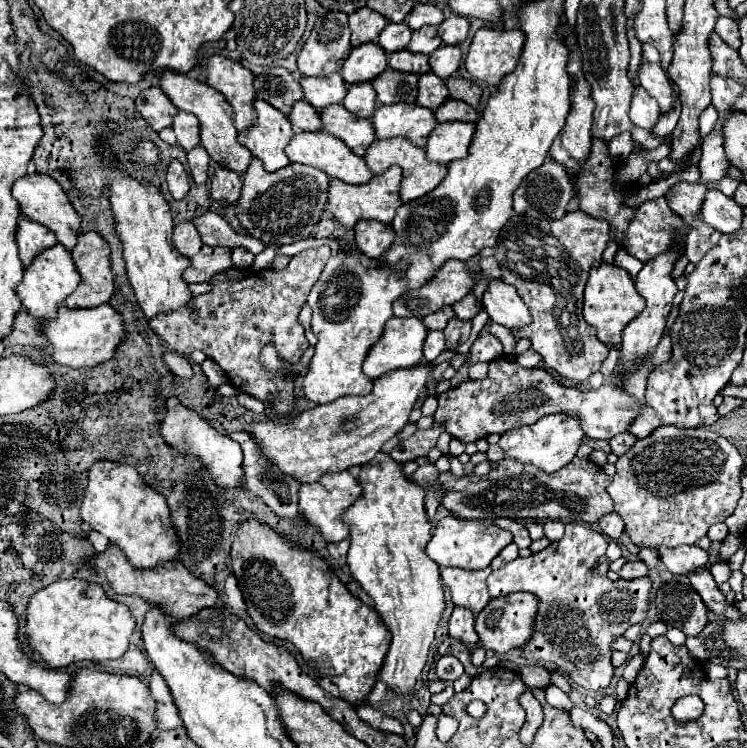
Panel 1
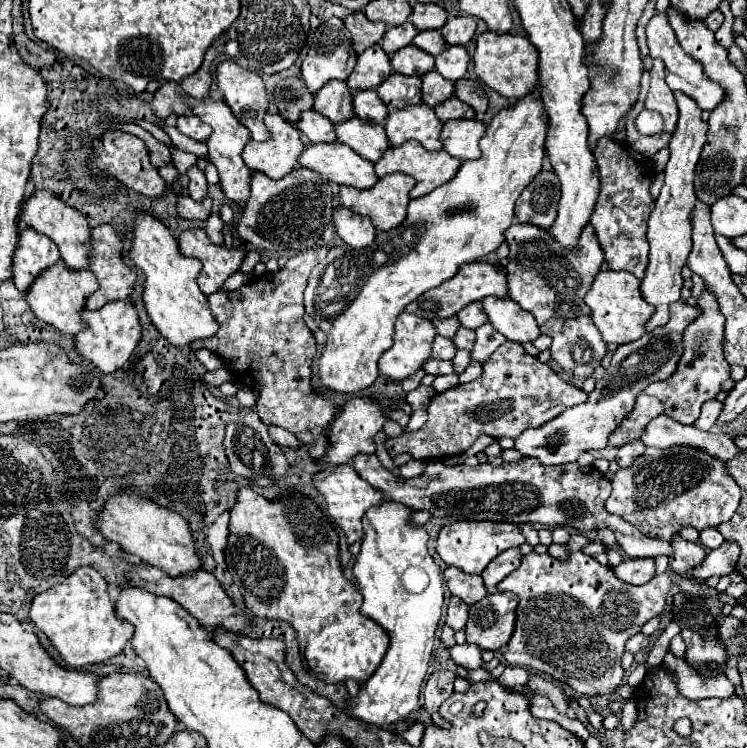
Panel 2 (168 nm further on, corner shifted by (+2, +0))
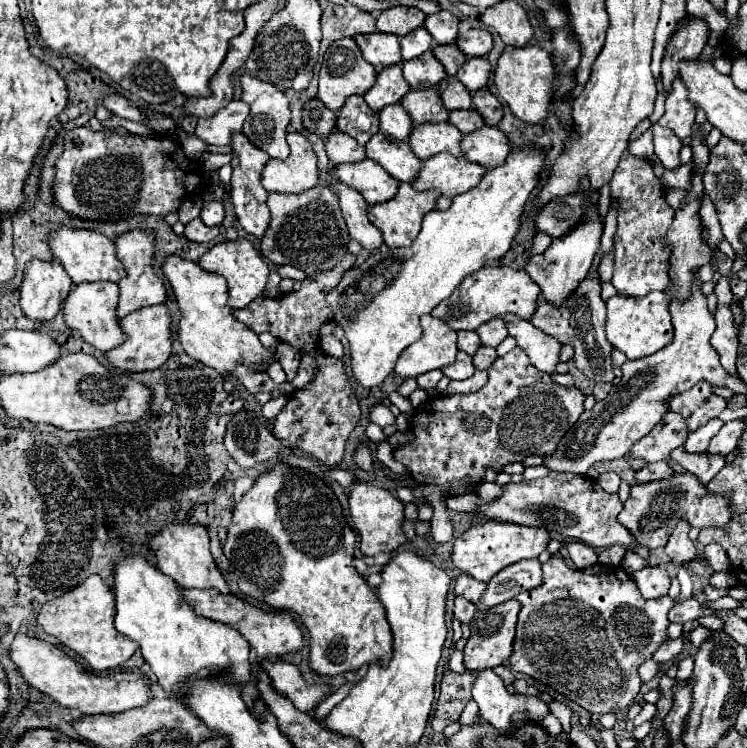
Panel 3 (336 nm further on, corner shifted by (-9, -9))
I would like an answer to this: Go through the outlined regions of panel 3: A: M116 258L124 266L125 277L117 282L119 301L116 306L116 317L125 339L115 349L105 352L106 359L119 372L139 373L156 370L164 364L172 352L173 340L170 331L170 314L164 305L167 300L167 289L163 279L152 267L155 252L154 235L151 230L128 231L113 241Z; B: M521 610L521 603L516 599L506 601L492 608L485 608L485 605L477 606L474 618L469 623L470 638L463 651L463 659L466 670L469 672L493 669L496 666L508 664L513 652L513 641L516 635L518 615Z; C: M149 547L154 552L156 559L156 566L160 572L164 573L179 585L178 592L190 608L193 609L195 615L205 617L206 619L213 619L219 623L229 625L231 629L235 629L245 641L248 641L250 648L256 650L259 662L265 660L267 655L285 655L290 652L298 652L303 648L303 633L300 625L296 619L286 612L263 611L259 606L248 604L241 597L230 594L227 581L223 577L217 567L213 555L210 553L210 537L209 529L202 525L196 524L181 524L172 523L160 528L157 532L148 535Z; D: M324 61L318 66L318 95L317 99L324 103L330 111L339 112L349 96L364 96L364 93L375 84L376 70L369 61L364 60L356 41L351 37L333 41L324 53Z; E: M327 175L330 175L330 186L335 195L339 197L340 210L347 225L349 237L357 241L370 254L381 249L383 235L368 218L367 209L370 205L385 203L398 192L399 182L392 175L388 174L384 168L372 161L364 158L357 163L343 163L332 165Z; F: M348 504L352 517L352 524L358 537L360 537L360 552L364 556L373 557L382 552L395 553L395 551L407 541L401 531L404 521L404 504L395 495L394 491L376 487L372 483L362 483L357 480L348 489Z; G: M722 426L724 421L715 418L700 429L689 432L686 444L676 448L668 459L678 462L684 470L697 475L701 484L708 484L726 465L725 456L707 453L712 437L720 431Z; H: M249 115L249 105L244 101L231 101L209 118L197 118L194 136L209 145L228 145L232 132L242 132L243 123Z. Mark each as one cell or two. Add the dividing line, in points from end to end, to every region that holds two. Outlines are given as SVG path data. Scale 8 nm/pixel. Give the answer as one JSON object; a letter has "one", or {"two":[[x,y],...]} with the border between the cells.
{"A":{"two":[[163,304],[159,303],[136,308],[119,319]]},"B":"one","C":{"two":[[179,588],[206,589],[214,587],[219,592],[229,594]]},"D":"one","E":{"two":[[330,179],[336,178],[353,188],[368,206]]},"F":"one","G":{"two":[[684,446],[683,448],[689,452],[706,451]]},"H":"one"}

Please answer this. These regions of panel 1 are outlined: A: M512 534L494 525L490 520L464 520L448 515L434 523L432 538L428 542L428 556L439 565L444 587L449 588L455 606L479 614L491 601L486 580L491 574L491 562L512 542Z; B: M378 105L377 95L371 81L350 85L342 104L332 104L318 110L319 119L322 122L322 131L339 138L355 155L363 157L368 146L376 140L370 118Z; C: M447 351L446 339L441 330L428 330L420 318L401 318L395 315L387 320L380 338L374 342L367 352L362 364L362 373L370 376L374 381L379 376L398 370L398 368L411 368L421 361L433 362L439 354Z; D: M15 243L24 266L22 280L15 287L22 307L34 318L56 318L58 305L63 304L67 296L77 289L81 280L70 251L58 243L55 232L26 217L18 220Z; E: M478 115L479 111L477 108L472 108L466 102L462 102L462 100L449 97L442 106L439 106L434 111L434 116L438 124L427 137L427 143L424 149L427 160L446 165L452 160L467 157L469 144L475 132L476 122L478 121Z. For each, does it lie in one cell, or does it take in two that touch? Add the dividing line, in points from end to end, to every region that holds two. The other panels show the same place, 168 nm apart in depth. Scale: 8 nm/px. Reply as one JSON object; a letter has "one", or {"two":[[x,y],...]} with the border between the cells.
{"A":{"two":[[489,567],[473,570],[446,566],[440,569]]},"B":{"two":[[341,105],[353,114],[369,119]]},"C":{"two":[[428,330],[422,343],[423,360]]},"D":{"two":[[58,243],[42,249],[24,267]]},"E":{"two":[[438,123],[451,120],[475,123]]}}

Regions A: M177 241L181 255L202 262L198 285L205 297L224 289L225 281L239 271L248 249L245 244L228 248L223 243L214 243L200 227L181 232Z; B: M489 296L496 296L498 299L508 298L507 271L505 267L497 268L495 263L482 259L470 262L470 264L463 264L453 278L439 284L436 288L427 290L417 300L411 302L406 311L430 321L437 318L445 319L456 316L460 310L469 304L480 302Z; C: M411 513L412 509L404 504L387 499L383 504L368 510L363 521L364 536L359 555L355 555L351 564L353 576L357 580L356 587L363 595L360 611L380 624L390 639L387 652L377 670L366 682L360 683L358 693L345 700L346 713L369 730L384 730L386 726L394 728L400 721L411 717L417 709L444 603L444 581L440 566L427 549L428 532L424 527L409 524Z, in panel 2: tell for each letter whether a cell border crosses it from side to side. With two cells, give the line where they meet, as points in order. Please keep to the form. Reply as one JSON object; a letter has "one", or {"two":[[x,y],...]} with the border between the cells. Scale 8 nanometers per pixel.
{"A":"one","B":"one","C":"one"}

